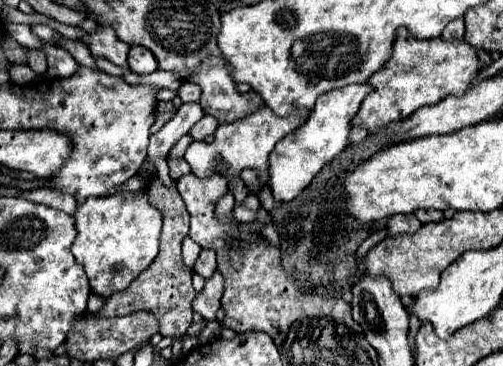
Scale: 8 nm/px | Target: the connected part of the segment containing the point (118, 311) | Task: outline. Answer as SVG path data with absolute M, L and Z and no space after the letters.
M150 178L144 184L144 190L148 194L150 204L162 212L164 218L164 228L160 236L160 252L154 258L154 262L138 274L138 278L130 284L130 288L110 296L104 304L104 308L98 312L98 316L126 316L136 310L146 310L152 312L158 320L160 334L162 336L182 336L186 334L188 326L192 324L192 300L196 296L192 288L192 268L184 266L182 262L182 240L188 236L188 226L190 226L190 214L176 190L176 186L168 188L160 178Z

